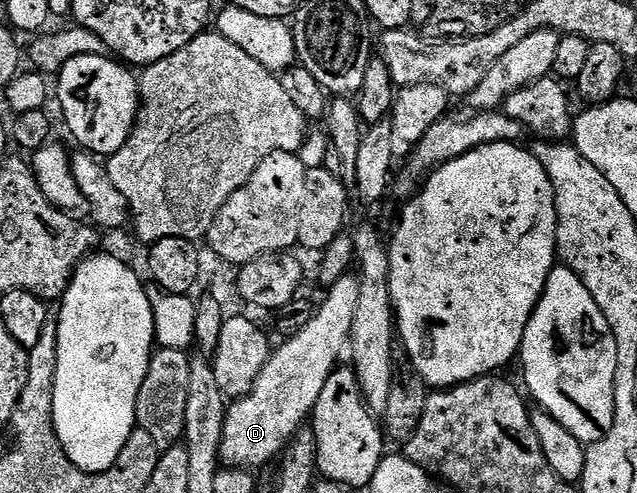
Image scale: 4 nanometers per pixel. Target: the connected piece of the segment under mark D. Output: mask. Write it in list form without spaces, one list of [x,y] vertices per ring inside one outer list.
[[[352,274],[335,280],[327,289],[328,294],[322,306],[317,307],[310,325],[297,335],[287,337],[282,342],[284,344],[278,344],[255,380],[251,394],[229,405],[220,447],[223,465],[256,470],[272,459],[275,461],[309,419],[326,379],[337,367],[338,356],[349,345],[359,286],[359,279]]]

